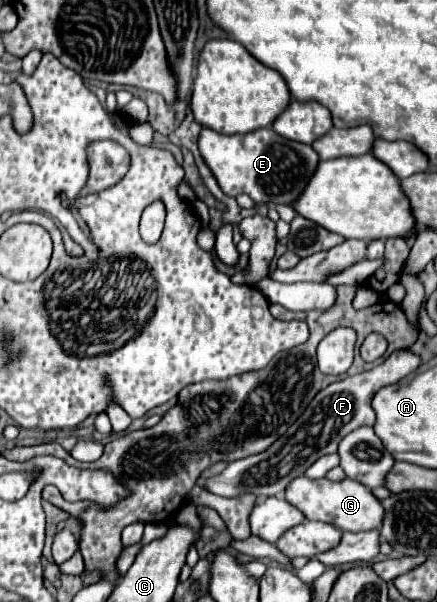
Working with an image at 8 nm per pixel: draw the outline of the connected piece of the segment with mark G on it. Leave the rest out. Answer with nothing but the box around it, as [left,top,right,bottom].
[285,476,383,532]

